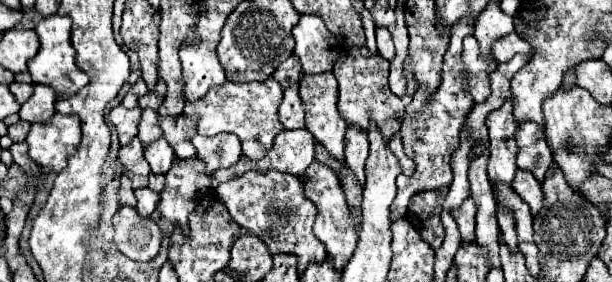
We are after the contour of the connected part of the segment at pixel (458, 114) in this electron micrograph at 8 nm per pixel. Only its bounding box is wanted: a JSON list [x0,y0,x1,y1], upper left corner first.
[390,17,474,220]

